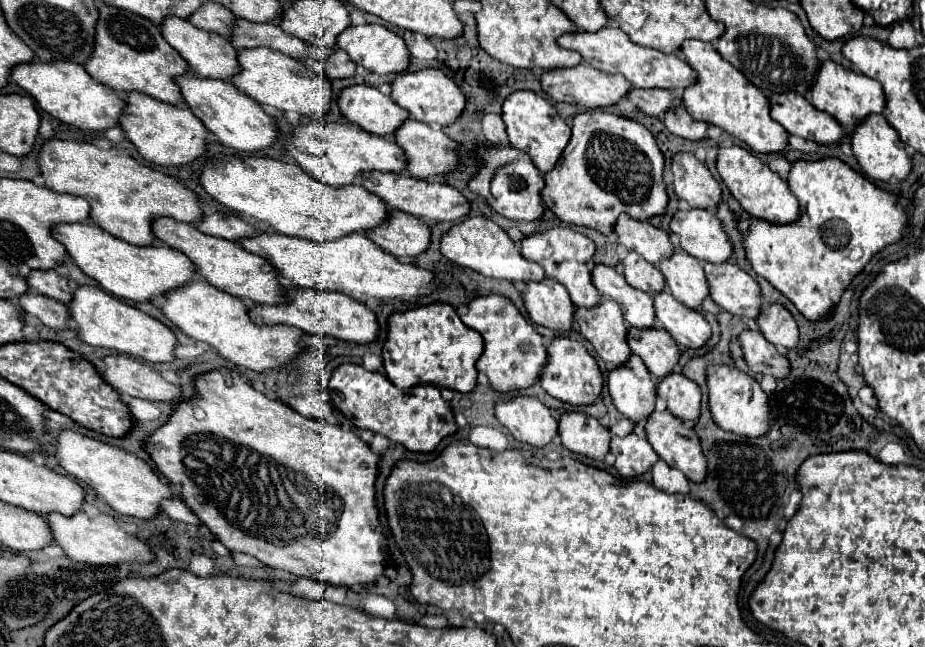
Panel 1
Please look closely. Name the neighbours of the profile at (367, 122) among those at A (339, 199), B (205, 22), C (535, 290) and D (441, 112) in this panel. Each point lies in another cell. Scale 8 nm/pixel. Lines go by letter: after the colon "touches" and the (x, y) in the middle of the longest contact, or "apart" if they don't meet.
A: apart
B: apart
C: apart
D: touches (399, 105)

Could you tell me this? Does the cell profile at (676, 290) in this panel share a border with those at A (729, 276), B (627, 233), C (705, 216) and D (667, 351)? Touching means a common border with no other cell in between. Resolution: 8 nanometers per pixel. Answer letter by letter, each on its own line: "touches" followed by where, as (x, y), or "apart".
A: touches (706, 278)
B: touches (665, 256)
C: touches (691, 254)
D: apart

